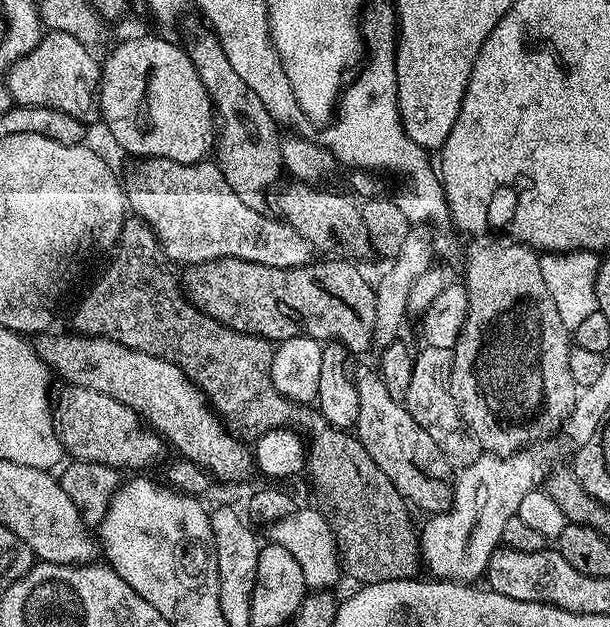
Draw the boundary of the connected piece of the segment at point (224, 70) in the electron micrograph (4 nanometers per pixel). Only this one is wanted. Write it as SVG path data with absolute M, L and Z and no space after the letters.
M199 17L183 19L183 45L188 51L194 68L198 68L198 80L202 80L202 88L212 101L212 109L218 119L218 133L214 147L214 158L220 167L222 176L226 176L226 184L238 192L242 204L263 211L264 201L268 198L268 189L279 180L284 170L284 160L280 151L282 134L279 134L278 123L266 112L266 104L258 97L258 92L234 68L230 60L226 60L226 52L222 52L222 44L216 31L205 24Z

